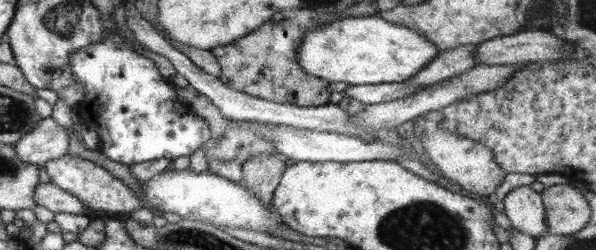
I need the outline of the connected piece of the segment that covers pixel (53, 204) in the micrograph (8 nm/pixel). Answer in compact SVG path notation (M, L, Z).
M52 183L39 184L35 188L34 201L39 206L45 206L47 210L51 210L54 214L58 212L76 215L85 214L85 205L81 200Z

